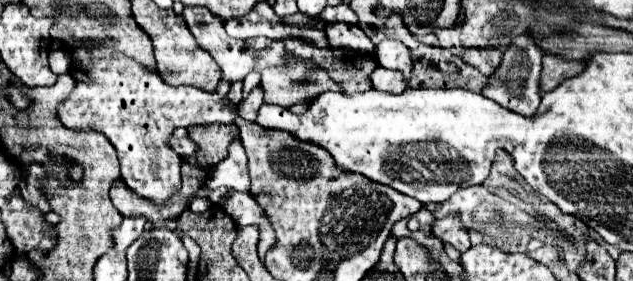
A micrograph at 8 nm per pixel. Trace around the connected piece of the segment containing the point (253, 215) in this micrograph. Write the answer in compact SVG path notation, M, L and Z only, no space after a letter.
M235 193L225 205L223 209L235 219L235 223L239 227L243 225L257 225L259 227L259 257L261 261L265 259L267 247L271 247L271 243L275 243L275 233L271 231L271 223L269 217L265 217L265 213L257 207L255 199L251 193Z

